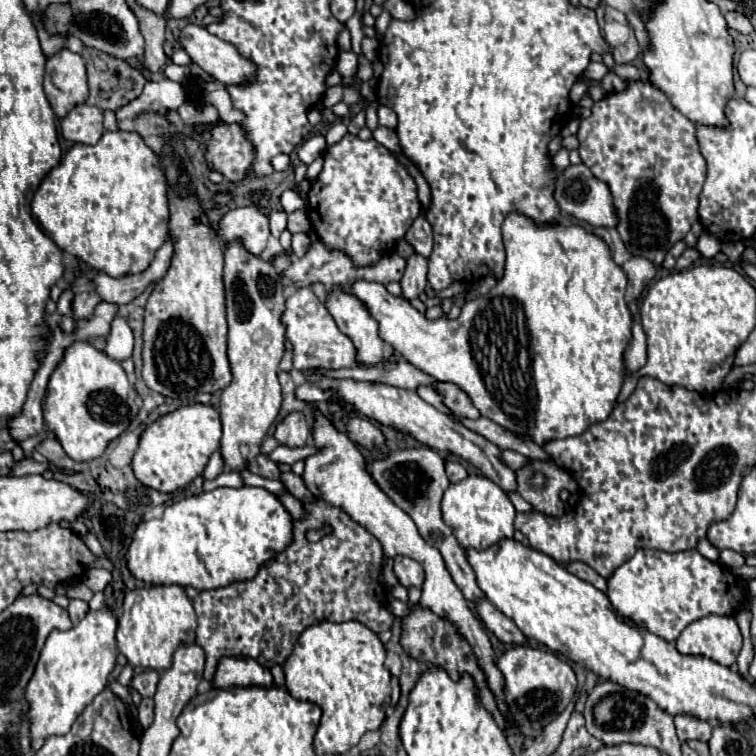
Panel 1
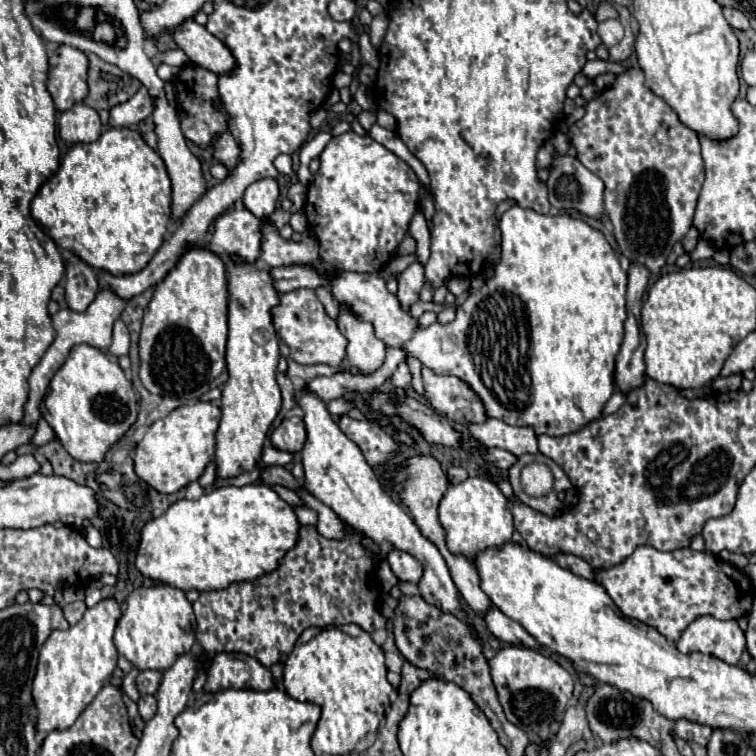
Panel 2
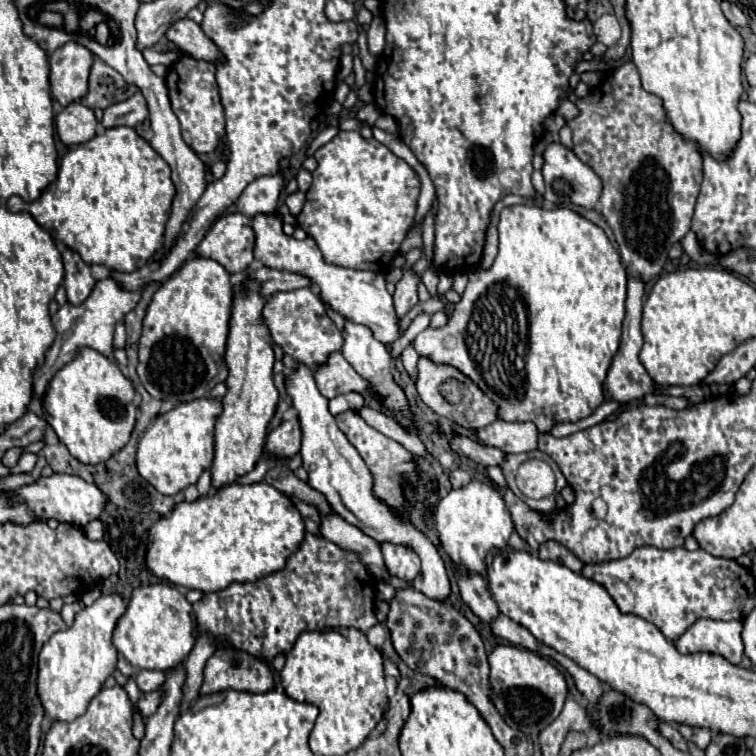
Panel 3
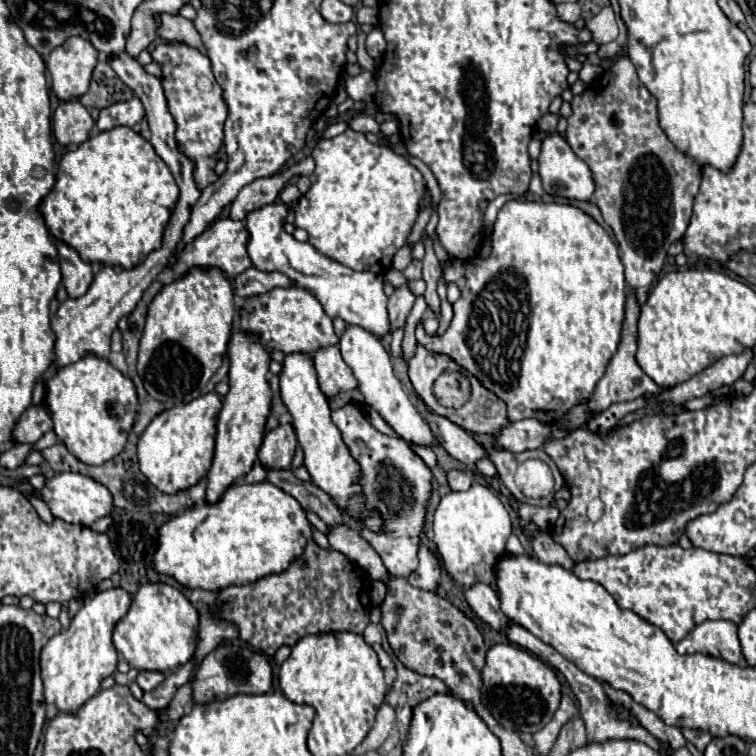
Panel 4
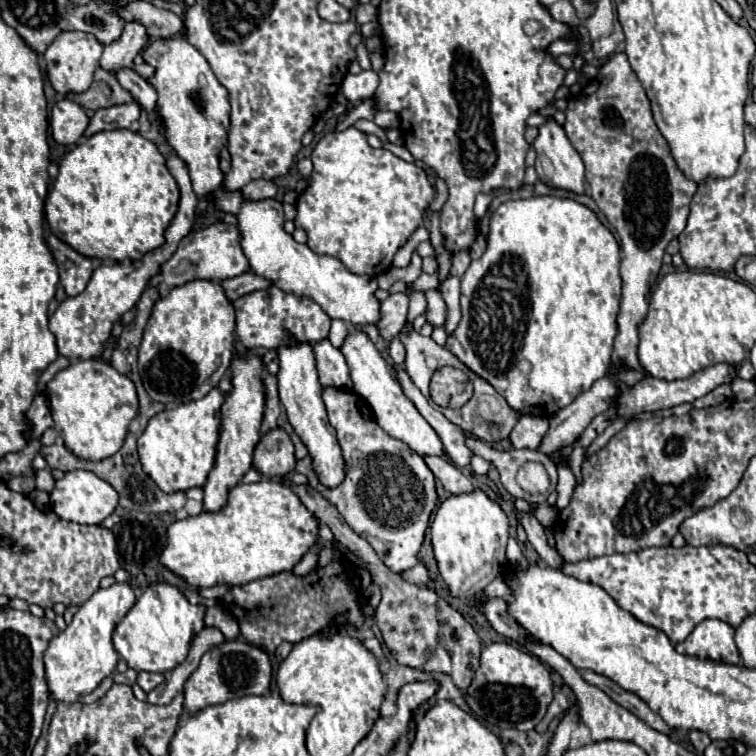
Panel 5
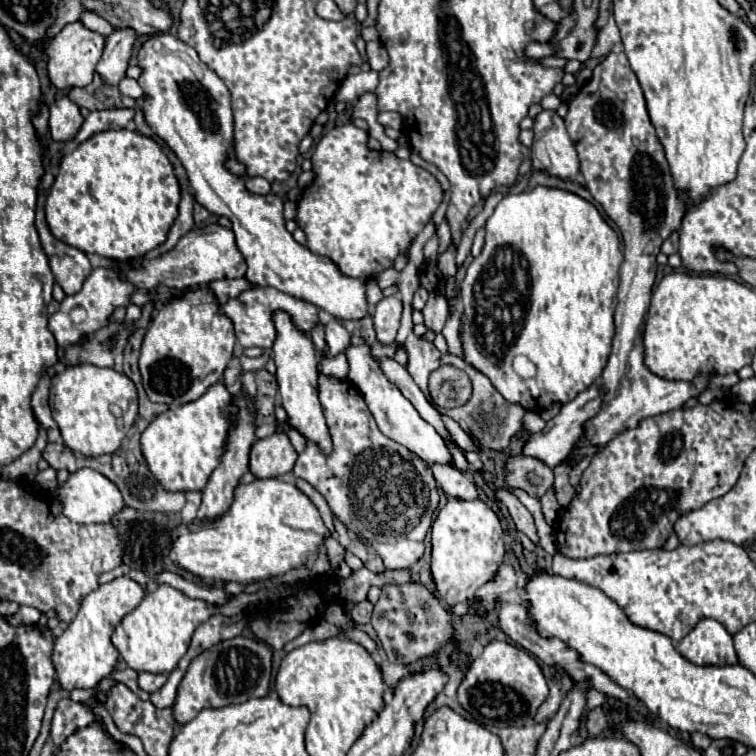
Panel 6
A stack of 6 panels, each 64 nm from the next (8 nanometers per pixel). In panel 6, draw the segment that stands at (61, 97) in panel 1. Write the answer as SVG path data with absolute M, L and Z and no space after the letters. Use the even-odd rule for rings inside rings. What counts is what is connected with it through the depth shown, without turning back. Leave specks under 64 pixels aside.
M72 22L68 26L62 28L62 32L50 42L46 54L48 54L48 76L52 80L52 84L58 90L64 88L74 88L74 86L88 86L88 82L92 82L96 64L102 56L104 50L104 36L96 34L92 30L88 30L82 22Z

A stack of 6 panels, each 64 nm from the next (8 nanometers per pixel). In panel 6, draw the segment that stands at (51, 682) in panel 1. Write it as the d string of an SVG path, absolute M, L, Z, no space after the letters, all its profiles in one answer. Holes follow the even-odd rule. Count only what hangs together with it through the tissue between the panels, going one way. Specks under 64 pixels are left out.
M118 576L108 584L100 584L98 590L90 592L72 620L72 624L64 630L60 638L54 640L54 668L56 668L56 680L58 686L64 690L72 688L96 688L96 684L110 676L110 672L116 666L118 650L112 646L110 636L114 632L114 622L120 622L128 612L132 612L140 600L144 598L144 590L138 582Z

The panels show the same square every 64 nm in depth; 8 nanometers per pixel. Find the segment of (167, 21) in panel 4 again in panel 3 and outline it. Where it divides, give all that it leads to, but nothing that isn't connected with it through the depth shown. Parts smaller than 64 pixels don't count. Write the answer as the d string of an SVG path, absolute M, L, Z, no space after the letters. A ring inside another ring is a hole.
M182 18L182 20L174 22L166 30L166 38L170 42L174 42L184 54L188 54L192 58L208 60L212 64L218 62L220 54L218 54L214 42L208 40L206 34L202 32L202 28L194 20L190 20L190 18Z

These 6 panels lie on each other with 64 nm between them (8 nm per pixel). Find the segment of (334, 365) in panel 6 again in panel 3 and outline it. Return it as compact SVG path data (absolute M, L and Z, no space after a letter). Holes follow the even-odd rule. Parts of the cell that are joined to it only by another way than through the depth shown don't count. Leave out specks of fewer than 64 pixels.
M340 352L330 354L328 362L318 364L314 378L320 394L328 400L346 392L364 392L368 388L368 382L354 372Z

